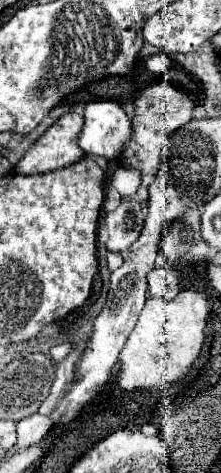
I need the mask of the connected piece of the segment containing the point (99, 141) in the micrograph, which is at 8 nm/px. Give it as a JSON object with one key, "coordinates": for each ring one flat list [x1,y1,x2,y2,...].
{"coordinates":[[89,101,85,105,85,125,79,133,79,147,87,155,117,159,125,139,129,137,131,119,115,101]]}

